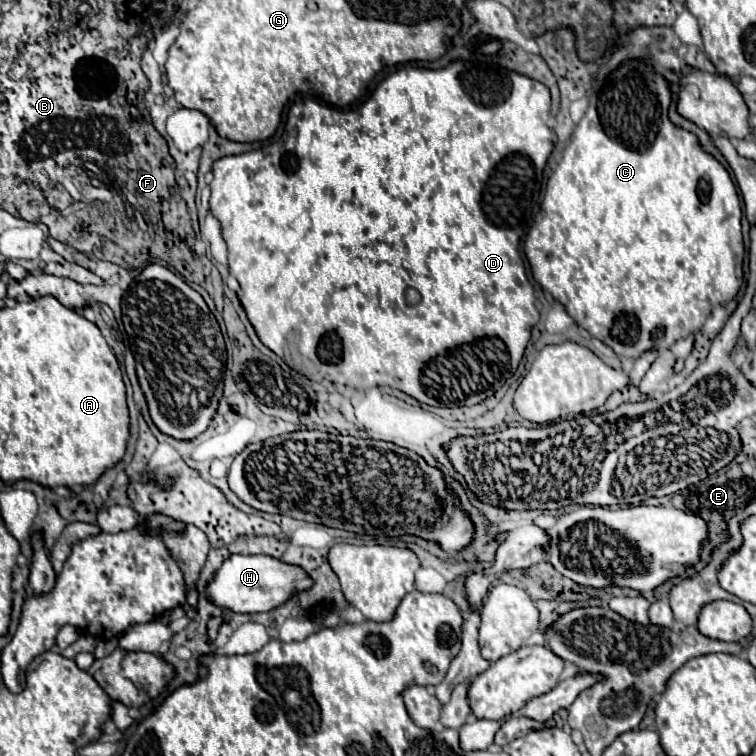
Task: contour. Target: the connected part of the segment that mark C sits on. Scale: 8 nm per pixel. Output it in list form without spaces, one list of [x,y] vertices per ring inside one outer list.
[[[630,59],[626,65],[620,65],[616,71],[604,77],[598,93],[588,97],[588,109],[580,119],[580,123],[576,125],[570,137],[570,143],[564,149],[562,161],[558,163],[556,171],[548,179],[542,211],[539,211],[526,235],[523,249],[524,255],[530,261],[534,279],[540,281],[540,285],[546,291],[550,291],[552,297],[558,299],[582,327],[586,327],[594,337],[610,345],[618,355],[624,355],[630,359],[638,357],[646,349],[662,351],[670,347],[674,341],[686,337],[690,331],[696,329],[696,319],[700,319],[700,325],[702,325],[704,295],[706,295],[706,317],[716,305],[716,301],[728,303],[730,299],[734,299],[734,295],[742,285],[742,263],[744,263],[744,243],[742,243],[742,231],[740,231],[742,207],[740,207],[740,197],[736,193],[730,173],[714,155],[702,149],[694,133],[670,121],[668,117],[668,107],[672,103],[670,81],[658,75],[654,67],[640,65],[640,63],[642,59]]]

